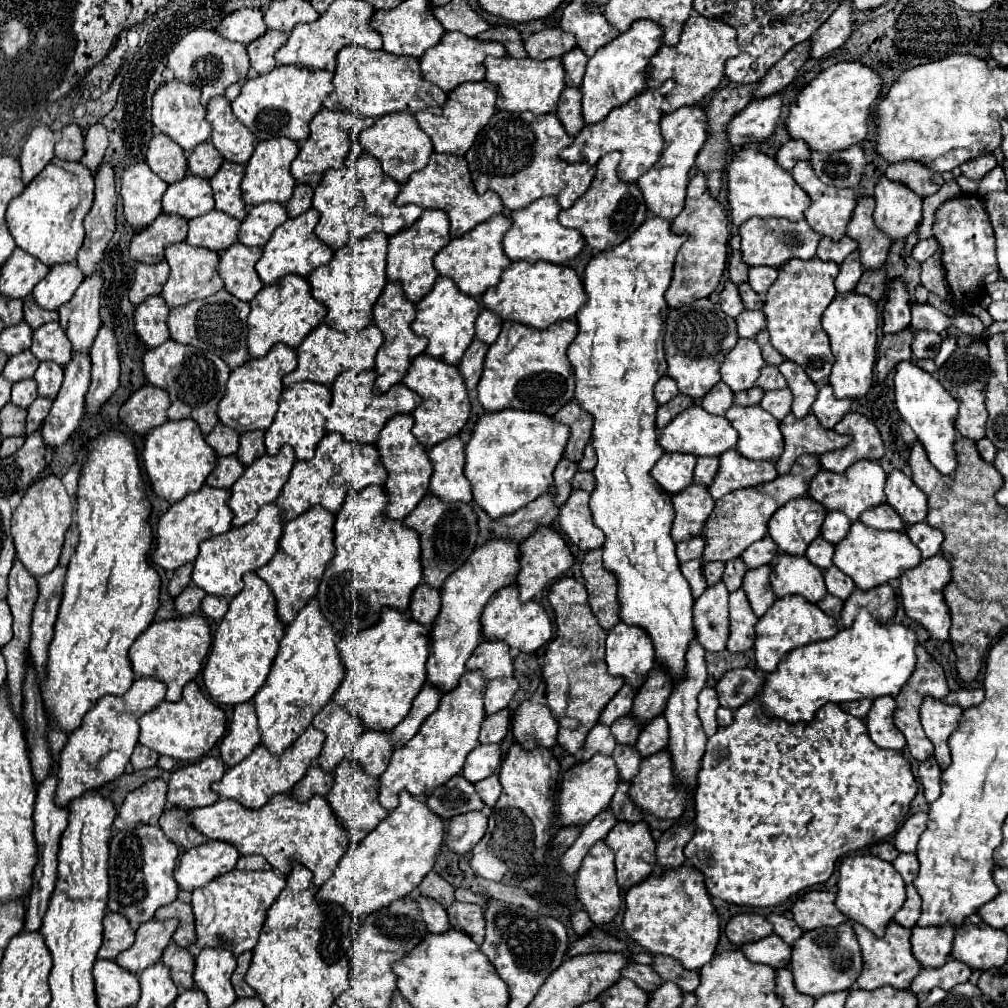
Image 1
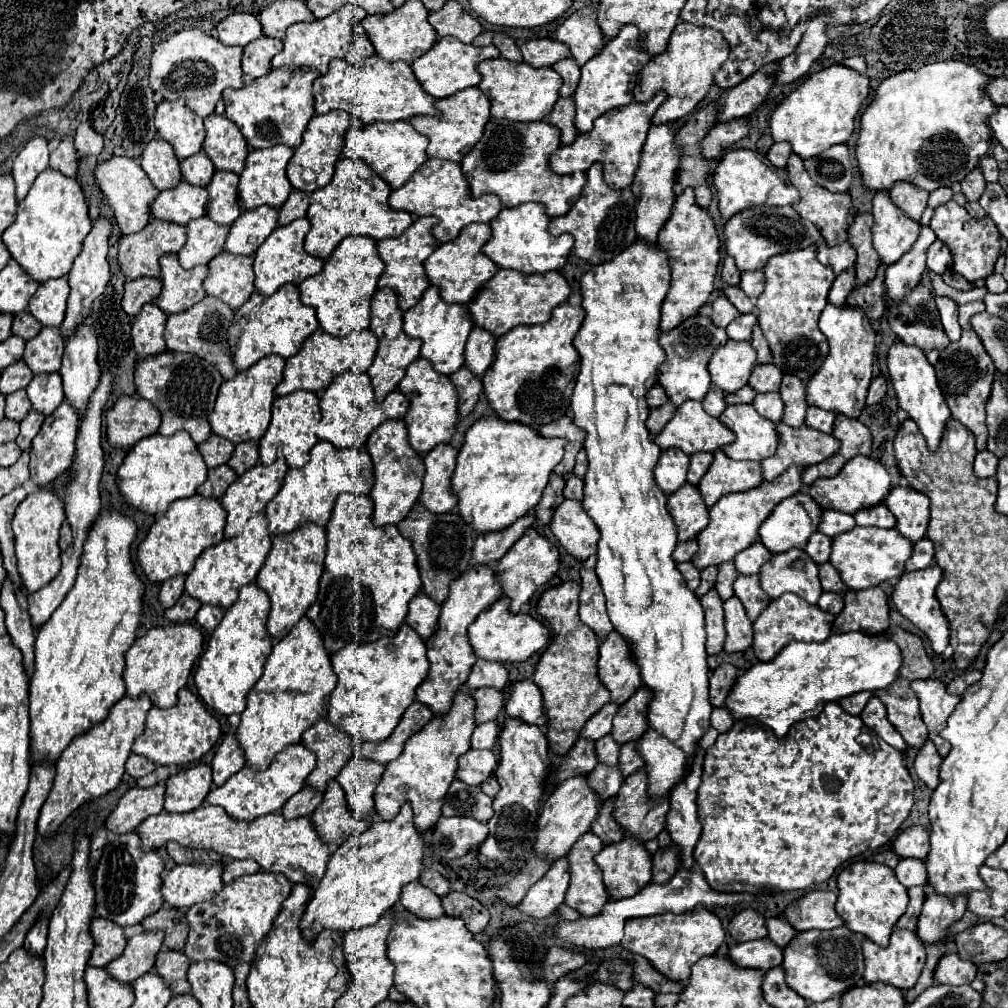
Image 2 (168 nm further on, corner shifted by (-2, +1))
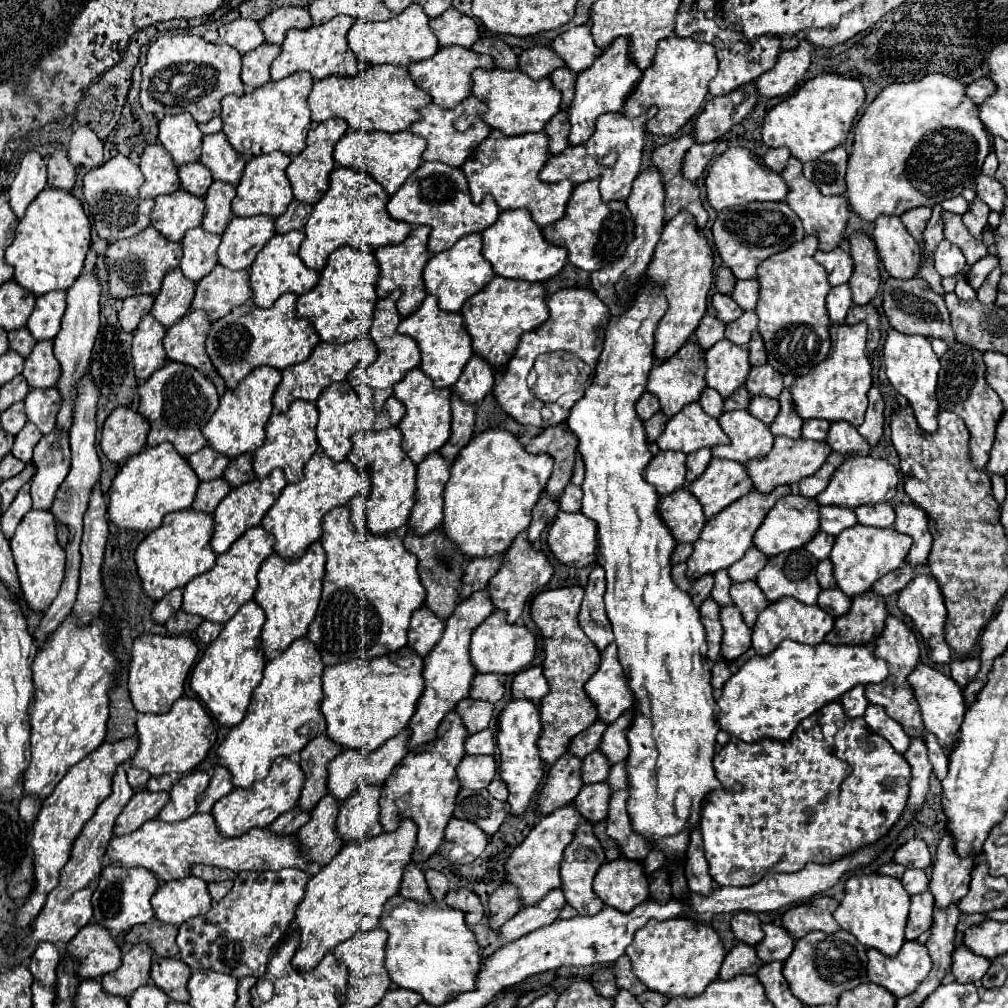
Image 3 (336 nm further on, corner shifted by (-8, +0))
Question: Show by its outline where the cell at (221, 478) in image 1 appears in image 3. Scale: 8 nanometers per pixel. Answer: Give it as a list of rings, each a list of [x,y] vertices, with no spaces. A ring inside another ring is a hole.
[[[214,479],[214,481],[206,481],[198,485],[198,493],[196,499],[192,503],[190,509],[194,511],[202,511],[202,513],[214,513],[214,509],[218,507],[218,503],[230,493],[230,485],[226,485],[224,479]]]

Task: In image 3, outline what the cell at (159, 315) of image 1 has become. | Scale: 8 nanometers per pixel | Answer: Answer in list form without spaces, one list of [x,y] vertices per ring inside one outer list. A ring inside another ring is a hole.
[[[146,315],[132,339],[132,365],[138,381],[146,381],[150,373],[158,371],[166,363],[166,353],[162,349],[166,329],[152,317]]]

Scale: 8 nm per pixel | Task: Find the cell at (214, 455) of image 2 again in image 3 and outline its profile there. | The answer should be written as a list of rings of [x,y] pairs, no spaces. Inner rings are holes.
[[[204,447],[198,453],[192,453],[186,461],[194,469],[194,473],[198,475],[200,481],[220,479],[226,465],[230,463],[230,461],[226,461],[226,457],[218,457],[218,453],[214,453],[210,447]]]

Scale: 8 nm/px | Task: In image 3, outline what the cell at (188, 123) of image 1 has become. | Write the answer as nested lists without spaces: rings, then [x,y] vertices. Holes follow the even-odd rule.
[[[190,113],[170,115],[158,123],[158,143],[170,153],[176,167],[196,163],[202,151],[202,133]]]

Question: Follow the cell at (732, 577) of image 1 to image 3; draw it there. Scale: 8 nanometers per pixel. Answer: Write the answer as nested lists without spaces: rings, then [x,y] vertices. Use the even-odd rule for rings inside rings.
[[[726,569],[722,571],[716,571],[714,573],[714,587],[712,587],[712,593],[710,597],[720,605],[720,607],[726,607],[726,605],[732,605],[732,599],[730,599],[730,577],[726,573]]]

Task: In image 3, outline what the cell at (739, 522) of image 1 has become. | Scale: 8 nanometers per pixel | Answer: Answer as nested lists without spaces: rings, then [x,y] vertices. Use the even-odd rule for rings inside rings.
[[[778,487],[768,495],[758,493],[758,491],[750,491],[746,497],[734,501],[724,511],[720,511],[716,517],[712,517],[704,525],[698,541],[694,543],[694,553],[686,561],[686,565],[688,565],[686,577],[688,579],[700,579],[700,577],[704,577],[708,573],[714,573],[718,569],[728,569],[732,563],[736,563],[746,553],[746,549],[752,547],[752,537],[754,537],[756,529],[760,527],[760,523],[764,521],[766,513],[774,507],[776,499],[780,499],[780,497],[788,495],[788,493],[790,493],[788,487]]]

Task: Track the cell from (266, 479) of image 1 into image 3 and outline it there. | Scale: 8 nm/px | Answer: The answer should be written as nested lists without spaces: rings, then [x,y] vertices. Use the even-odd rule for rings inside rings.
[[[274,469],[266,479],[256,479],[252,483],[246,483],[242,487],[236,487],[232,489],[224,499],[222,503],[216,507],[214,511],[214,535],[210,539],[210,547],[214,549],[216,555],[220,553],[226,553],[230,549],[230,545],[242,537],[242,533],[250,527],[256,527],[260,525],[262,517],[266,515],[266,511],[274,505],[274,501],[280,497],[282,489],[286,487],[286,479],[284,479],[284,473],[280,469]]]

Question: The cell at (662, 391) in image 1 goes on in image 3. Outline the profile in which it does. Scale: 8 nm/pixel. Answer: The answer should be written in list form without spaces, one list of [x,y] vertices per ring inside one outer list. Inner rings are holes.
[[[644,393],[638,401],[636,401],[636,415],[646,421],[648,417],[652,417],[656,411],[660,411],[660,405],[658,405],[658,399],[650,393]]]

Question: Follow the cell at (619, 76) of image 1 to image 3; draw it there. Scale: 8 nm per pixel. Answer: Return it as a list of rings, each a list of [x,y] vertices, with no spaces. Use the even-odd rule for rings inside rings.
[[[620,37],[614,39],[608,49],[594,61],[592,67],[582,71],[576,79],[574,87],[574,101],[566,109],[568,113],[568,123],[570,123],[570,133],[568,133],[568,143],[570,145],[582,145],[584,141],[590,139],[594,133],[594,121],[602,113],[614,113],[620,111],[624,105],[624,99],[628,93],[634,89],[634,85],[642,79],[642,71],[634,65],[634,61],[628,57],[628,39]]]

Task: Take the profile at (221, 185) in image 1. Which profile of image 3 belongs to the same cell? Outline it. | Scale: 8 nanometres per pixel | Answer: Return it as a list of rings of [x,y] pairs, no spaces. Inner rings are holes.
[[[214,181],[204,197],[206,209],[204,209],[204,217],[202,217],[202,229],[222,235],[226,225],[230,223],[230,219],[234,217],[232,213],[232,199],[234,199],[236,187],[234,185],[226,185],[220,181]]]

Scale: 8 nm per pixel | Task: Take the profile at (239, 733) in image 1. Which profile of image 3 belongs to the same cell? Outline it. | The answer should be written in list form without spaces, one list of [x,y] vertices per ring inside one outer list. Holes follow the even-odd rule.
[[[216,767],[212,779],[210,779],[210,785],[208,789],[198,797],[198,807],[196,811],[198,813],[210,813],[212,811],[212,805],[222,799],[224,795],[228,795],[232,791],[232,781],[230,781],[230,773],[224,771],[222,767]]]

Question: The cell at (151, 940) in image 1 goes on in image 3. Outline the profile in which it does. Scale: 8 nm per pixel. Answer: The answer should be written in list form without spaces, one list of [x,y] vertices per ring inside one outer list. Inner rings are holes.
[[[134,945],[122,955],[122,965],[118,971],[108,973],[100,979],[104,993],[128,999],[138,987],[146,985],[150,979],[152,953],[148,945]]]

